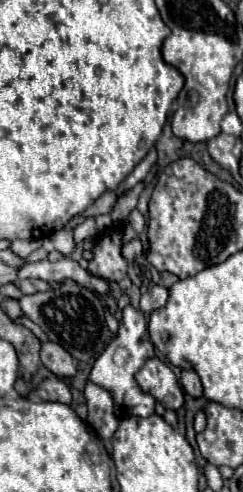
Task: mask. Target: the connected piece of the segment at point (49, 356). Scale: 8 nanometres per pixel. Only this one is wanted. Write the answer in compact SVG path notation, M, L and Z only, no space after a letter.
M42 342L40 360L56 376L74 376L76 374L74 358L62 346L56 346L54 342Z

